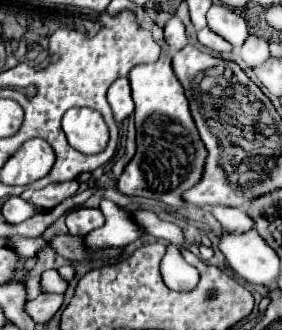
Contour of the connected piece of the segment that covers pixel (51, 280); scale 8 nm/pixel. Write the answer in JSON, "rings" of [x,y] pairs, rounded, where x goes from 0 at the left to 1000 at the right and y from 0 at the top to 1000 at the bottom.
{"rings":[[[199,815],[167,818],[149,827],[149,870],[163,888],[227,888],[241,852],[227,852]]]}

